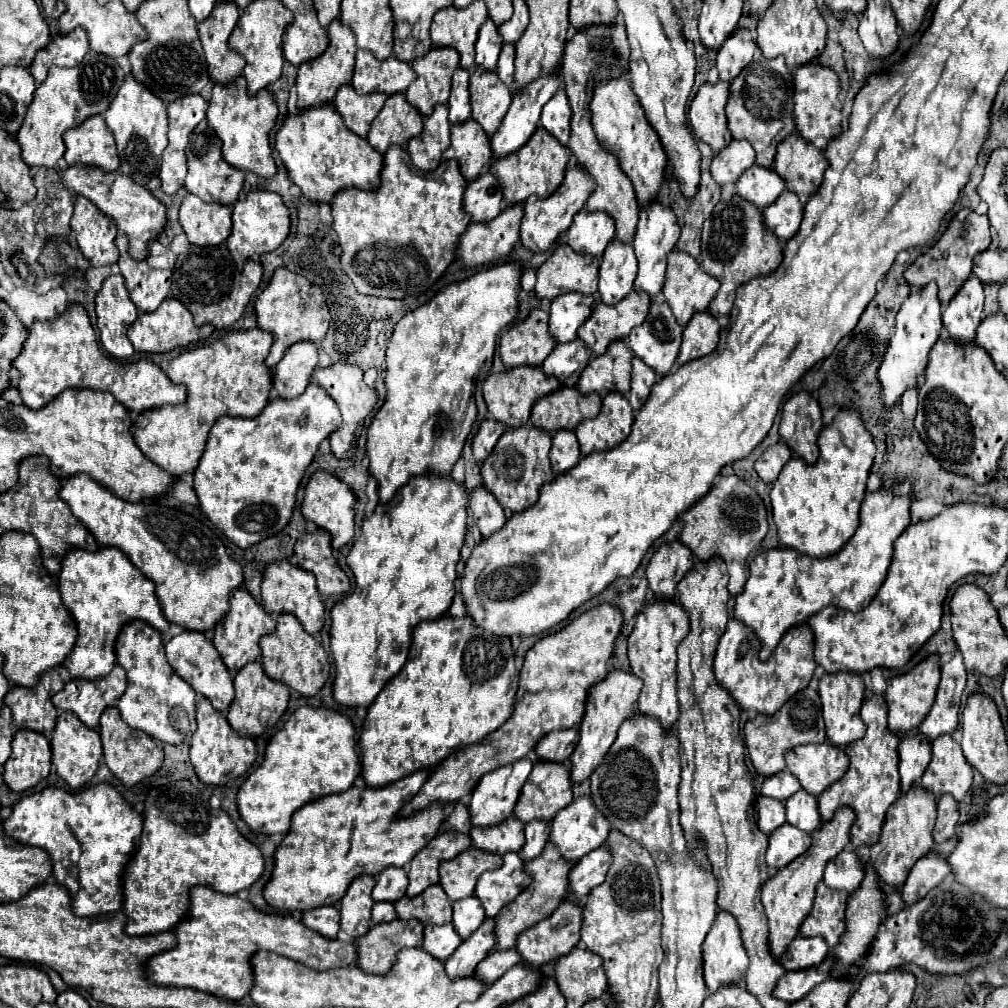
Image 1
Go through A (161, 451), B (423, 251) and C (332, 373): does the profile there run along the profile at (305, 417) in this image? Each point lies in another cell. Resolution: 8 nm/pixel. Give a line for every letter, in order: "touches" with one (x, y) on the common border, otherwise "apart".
A: touches (216, 422)
B: apart
C: touches (334, 401)

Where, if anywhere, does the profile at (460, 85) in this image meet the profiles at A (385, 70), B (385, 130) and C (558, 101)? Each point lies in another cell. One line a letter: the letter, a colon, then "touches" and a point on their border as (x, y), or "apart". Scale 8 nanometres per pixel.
A: apart
B: apart
C: apart

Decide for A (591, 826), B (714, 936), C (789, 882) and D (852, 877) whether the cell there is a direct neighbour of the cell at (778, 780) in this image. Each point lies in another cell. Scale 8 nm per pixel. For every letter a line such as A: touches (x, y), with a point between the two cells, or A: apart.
A: apart
B: apart
C: apart
D: apart

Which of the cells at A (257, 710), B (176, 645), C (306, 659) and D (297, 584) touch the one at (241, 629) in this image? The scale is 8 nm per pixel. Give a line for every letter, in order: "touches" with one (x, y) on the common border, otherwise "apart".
A: touches (245, 665)
B: touches (221, 657)
C: touches (266, 636)
D: touches (265, 609)

